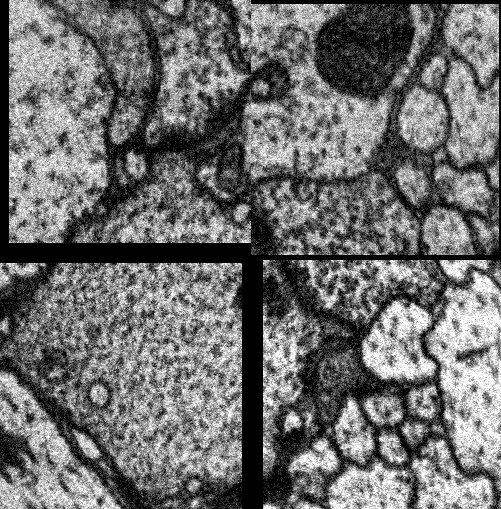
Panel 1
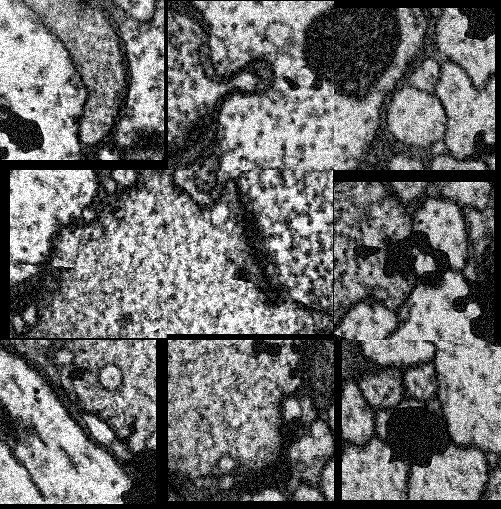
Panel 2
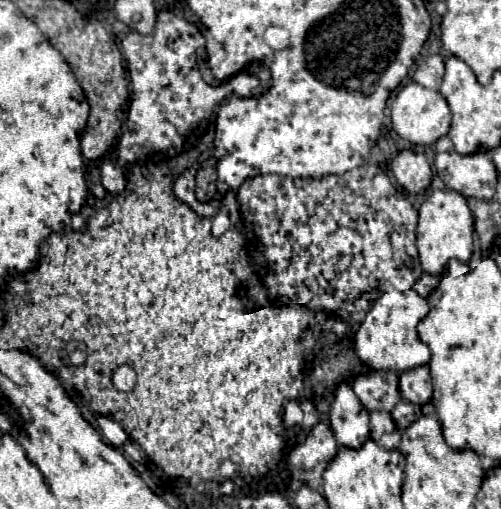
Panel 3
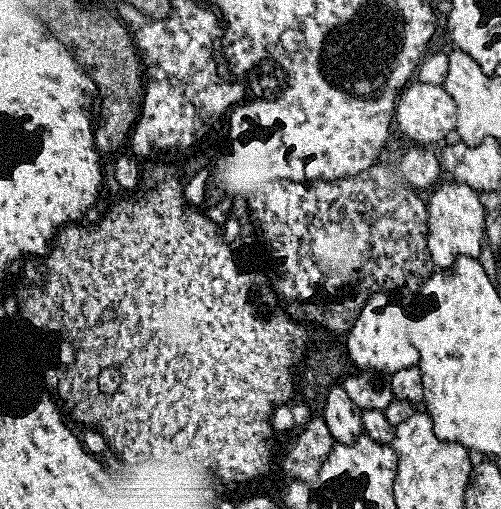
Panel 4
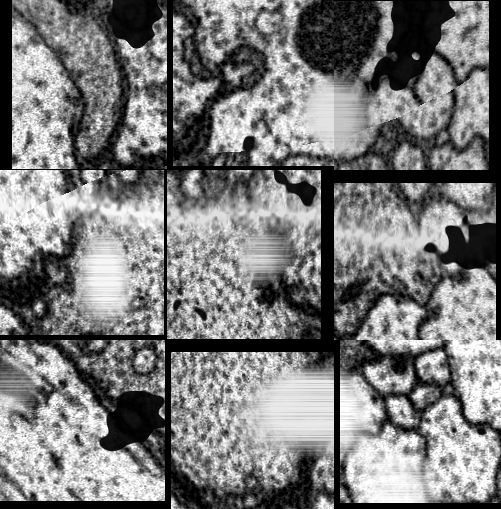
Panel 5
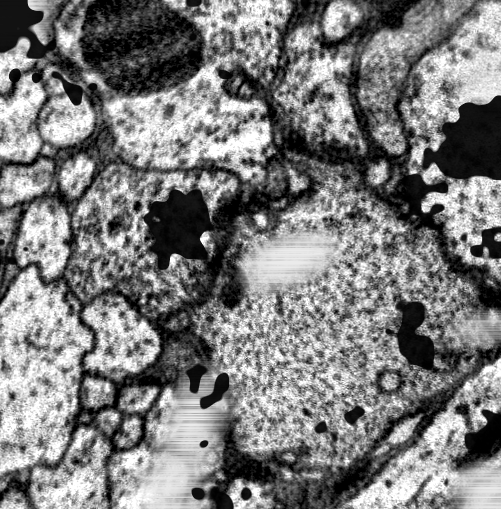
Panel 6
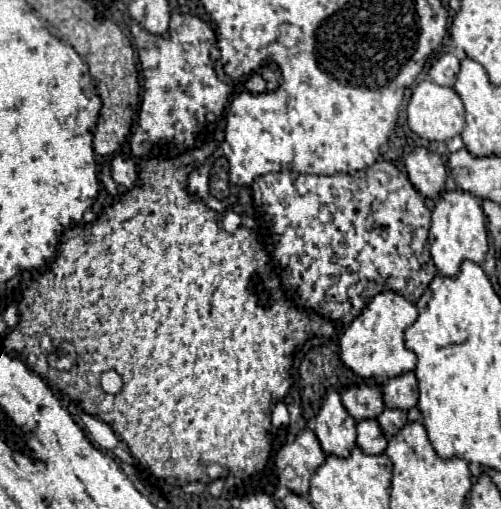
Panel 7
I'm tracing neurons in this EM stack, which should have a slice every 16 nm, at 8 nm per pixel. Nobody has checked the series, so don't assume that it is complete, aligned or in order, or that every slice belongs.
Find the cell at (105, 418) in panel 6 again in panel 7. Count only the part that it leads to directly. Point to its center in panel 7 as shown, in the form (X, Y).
(390, 420)

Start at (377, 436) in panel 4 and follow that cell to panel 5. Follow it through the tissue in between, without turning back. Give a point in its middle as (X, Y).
(400, 411)

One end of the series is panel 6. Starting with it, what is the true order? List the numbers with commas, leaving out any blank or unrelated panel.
6, 7, 1, 2, 3, 5, 4

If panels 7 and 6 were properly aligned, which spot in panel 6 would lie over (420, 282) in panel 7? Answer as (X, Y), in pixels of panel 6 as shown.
(78, 284)

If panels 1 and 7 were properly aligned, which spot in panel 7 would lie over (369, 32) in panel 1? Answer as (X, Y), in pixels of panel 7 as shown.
(372, 28)

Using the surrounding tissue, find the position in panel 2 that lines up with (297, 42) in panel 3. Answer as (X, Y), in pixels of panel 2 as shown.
(300, 38)

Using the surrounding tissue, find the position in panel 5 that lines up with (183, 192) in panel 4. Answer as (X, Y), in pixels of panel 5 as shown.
(180, 187)

